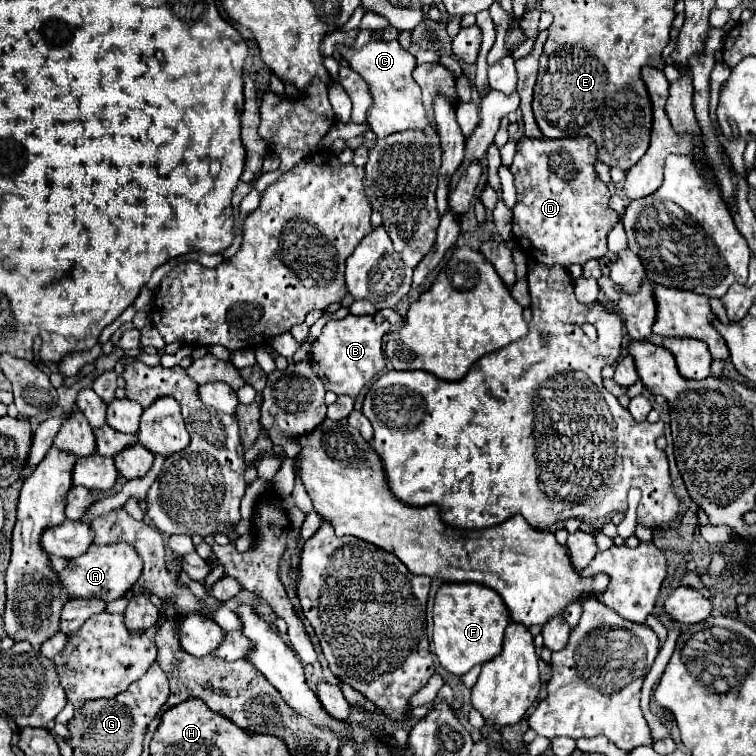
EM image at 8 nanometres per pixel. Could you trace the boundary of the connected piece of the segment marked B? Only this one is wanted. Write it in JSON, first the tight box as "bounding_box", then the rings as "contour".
{"bounding_box":[311,315,389,397],"contour":[[[347,315],[339,321],[329,321],[311,353],[311,365],[315,373],[323,379],[327,391],[335,391],[337,395],[355,397],[365,383],[385,371],[383,359],[383,337],[389,331],[389,323],[375,323],[373,315]]]}

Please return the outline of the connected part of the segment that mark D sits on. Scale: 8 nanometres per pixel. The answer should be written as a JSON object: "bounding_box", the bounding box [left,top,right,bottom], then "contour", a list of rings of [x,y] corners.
{"bounding_box":[511,137,619,267],"contour":[[[521,137],[517,153],[511,163],[517,187],[517,203],[513,207],[513,237],[519,247],[541,265],[569,267],[573,263],[585,265],[593,257],[607,253],[607,235],[617,225],[619,213],[609,209],[609,189],[595,173],[597,147],[589,137],[565,137],[565,139],[529,139]]]}

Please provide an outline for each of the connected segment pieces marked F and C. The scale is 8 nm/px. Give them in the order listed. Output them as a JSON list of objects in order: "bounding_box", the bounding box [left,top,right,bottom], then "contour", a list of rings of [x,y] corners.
[{"bounding_box":[433,583,509,675],"contour":[[[443,583],[433,605],[433,647],[439,663],[451,675],[465,675],[471,667],[491,661],[503,649],[509,611],[501,597],[477,583]]]},{"bounding_box":[335,41,427,137],"contour":[[[369,41],[361,49],[337,45],[335,49],[349,63],[349,67],[355,73],[359,73],[361,79],[365,79],[369,87],[373,105],[369,109],[367,123],[377,137],[387,137],[397,131],[427,127],[427,113],[421,105],[421,89],[411,77],[411,71],[415,69],[415,57],[407,49],[403,49],[397,41]]]}]

